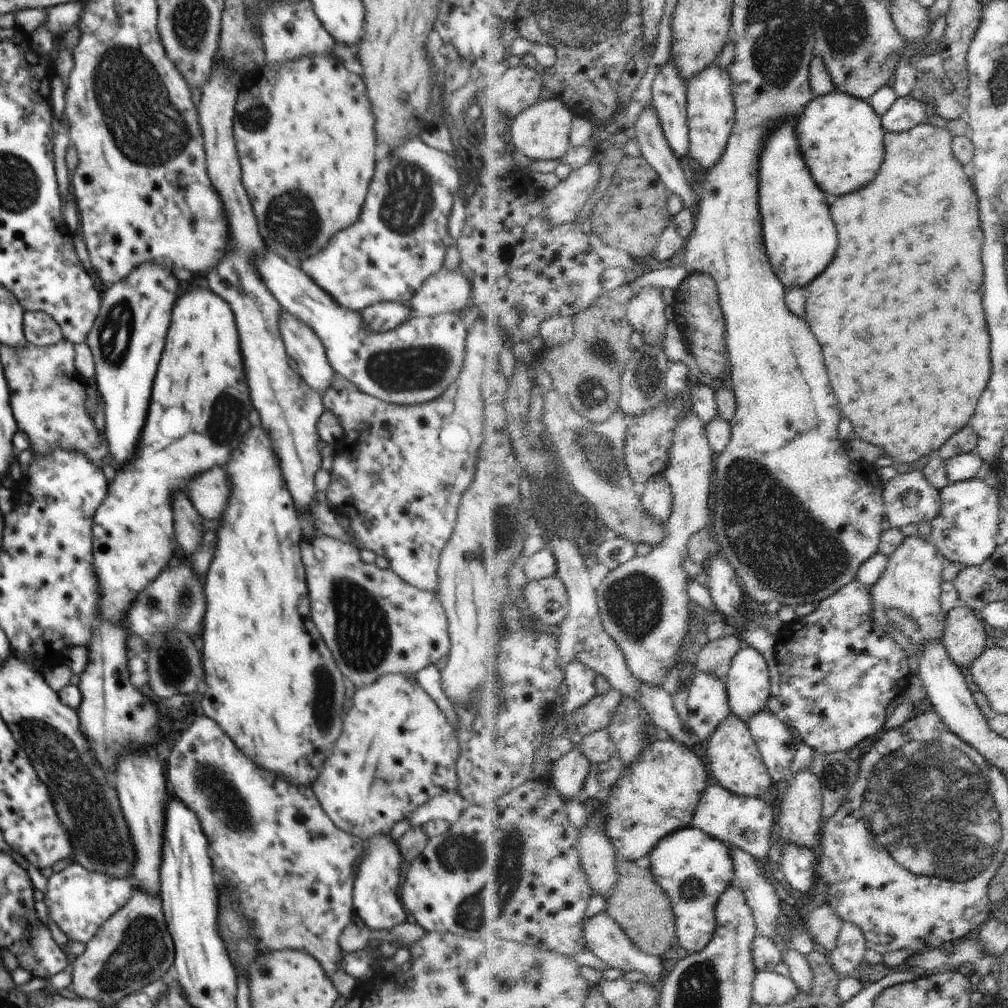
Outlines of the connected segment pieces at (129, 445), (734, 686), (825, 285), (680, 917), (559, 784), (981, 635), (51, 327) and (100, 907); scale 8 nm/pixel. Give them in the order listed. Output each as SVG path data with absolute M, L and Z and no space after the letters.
M143 262L126 278L104 289L100 312L88 333L87 345L96 363L95 384L105 404L105 439L112 458L120 464L132 458L140 440L178 290L180 284L168 267Z
M744 647L736 656L727 685L734 714L749 723L768 708L772 698L771 666L766 655L754 647Z
M928 122L919 124L916 128L906 132L894 132L887 131L886 143L887 143L887 157L885 158L884 164L880 169L878 178L864 190L856 192L856 194L848 194L844 198L840 198L836 204L834 204L834 218L836 218L836 224L840 226L840 254L836 256L836 262L832 262L832 266L812 284L808 287L808 293L810 300L807 302L807 313L804 320L814 328L814 334L820 338L822 346L824 346L824 352L826 352L826 358L828 358L828 370L832 374L832 386L836 386L836 394L840 394L840 402L842 402L842 410L844 410L844 416L848 416L854 426L856 426L856 436L866 440L866 442L872 442L876 446L882 446L885 450L884 456L890 456L896 460L895 465L904 462L918 462L920 458L928 456L928 454L934 455L938 450L942 449L947 444L950 434L956 434L959 430L962 430L966 425L969 424L970 419L976 414L976 407L978 401L985 391L985 388L990 384L990 336L988 336L988 328L986 328L986 316L984 316L984 308L982 308L982 282L984 282L984 268L982 268L982 260L980 260L980 248L982 248L982 242L984 242L984 236L982 236L982 228L980 228L980 220L978 220L978 198L972 190L972 184L968 182L966 174L962 172L962 163L955 157L954 148L951 146L951 142L954 140L950 131L946 127L937 127L931 125Z
M690 825L664 837L651 854L656 882L672 899L677 914L678 943L691 953L702 952L718 930L718 906L723 894L736 881L736 863L727 842Z
M576 745L572 752L564 755L554 764L554 772L552 772L550 780L559 790L559 794L562 794L565 801L574 799L582 801L580 796L593 767L591 758L581 751L580 745Z
M958 603L947 613L947 633L942 636L943 645L957 667L970 666L986 652L986 642L988 642L986 626L984 626L982 618L978 618L972 609L964 604Z
M28 311L23 316L25 340L37 347L47 347L63 338L58 323L42 311Z
M73 862L64 868L64 870L52 873L52 876L47 881L47 892L44 903L50 911L50 918L58 924L69 940L86 944L99 931L100 926L132 898L133 890L134 886L128 877L120 878L101 872L94 872L85 869L78 862Z

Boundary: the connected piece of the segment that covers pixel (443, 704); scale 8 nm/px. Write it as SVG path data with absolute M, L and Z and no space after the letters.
M428 666L428 669L419 670L415 679L418 684L434 699L434 702L442 709L447 716L448 722L456 729L459 728L459 716L451 699L441 687L440 666Z

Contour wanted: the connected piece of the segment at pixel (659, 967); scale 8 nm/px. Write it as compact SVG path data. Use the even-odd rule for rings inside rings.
M607 910L586 919L585 934L588 948L598 954L601 959L604 959L610 968L618 968L626 972L636 970L648 974L647 982L654 983L661 991L663 990L665 987L663 958L658 955L645 953Z

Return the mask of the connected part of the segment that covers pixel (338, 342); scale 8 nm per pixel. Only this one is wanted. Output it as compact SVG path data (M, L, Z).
M272 251L251 258L274 298L320 337L331 367L360 390L387 403L415 405L438 398L463 368L468 326L465 314L410 317L383 333L364 328L361 314L337 305L300 267Z

